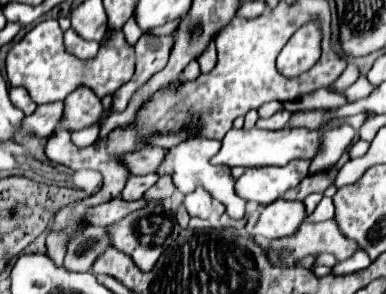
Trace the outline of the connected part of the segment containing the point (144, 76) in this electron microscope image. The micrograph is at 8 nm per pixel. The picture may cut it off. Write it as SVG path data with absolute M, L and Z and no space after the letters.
M144 34L134 46L134 50L136 50L134 78L116 90L116 94L112 98L114 100L112 108L104 110L100 118L106 118L110 112L124 112L126 104L130 102L130 96L134 96L134 92L138 88L142 88L142 84L146 84L146 80L150 80L150 76L154 76L156 72L160 72L168 64L168 56L172 52L172 46L174 46L174 36Z

